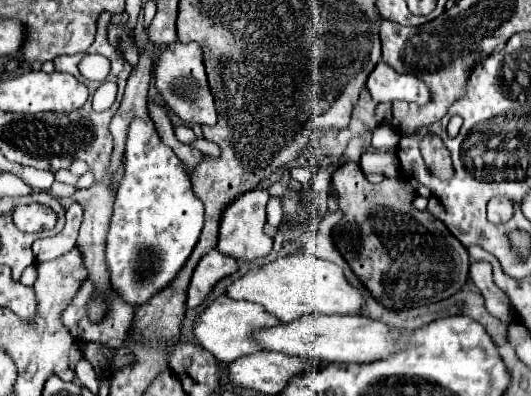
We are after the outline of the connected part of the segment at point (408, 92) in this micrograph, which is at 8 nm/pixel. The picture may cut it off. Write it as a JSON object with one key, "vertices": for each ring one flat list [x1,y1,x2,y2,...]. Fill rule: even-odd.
{"vertices":[[379,62,375,70,371,72,371,76,367,78,367,90,377,104,391,102,391,98,421,104,421,92,419,92,417,78,411,78,411,76,407,78,407,74,395,72,385,62]]}

